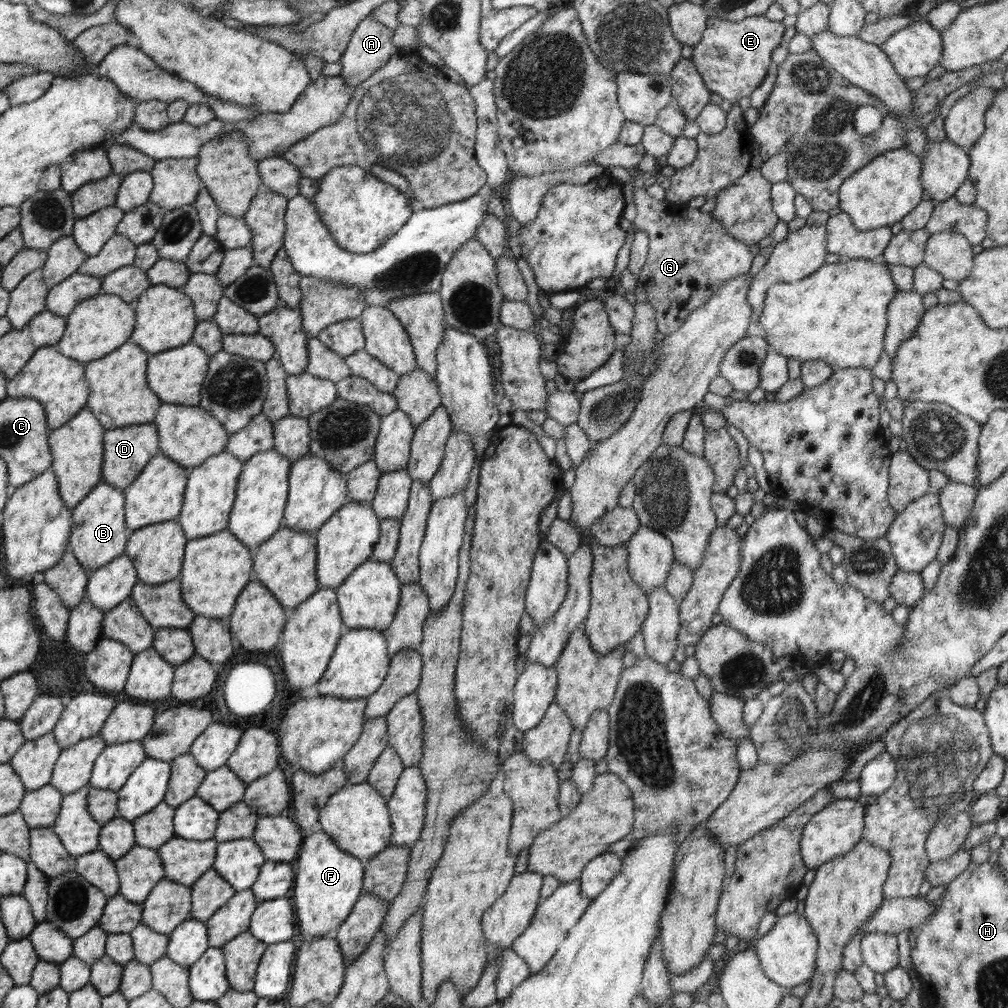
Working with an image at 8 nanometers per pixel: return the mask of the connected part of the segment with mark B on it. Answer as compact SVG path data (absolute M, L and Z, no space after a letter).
M101 481L71 509L71 515L73 519L69 538L70 548L82 569L92 572L109 564L114 558L124 555L130 533L125 523L123 490Z

